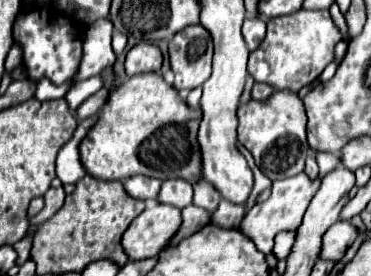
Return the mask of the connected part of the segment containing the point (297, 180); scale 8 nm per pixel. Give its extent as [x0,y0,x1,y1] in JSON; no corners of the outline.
[240,152,340,254]

